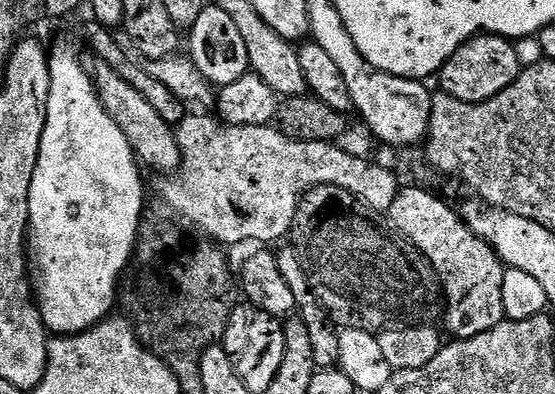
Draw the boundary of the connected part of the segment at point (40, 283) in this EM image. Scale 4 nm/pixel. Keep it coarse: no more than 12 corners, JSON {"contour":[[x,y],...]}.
{"contour":[[70,45],[28,195],[54,335],[111,316],[138,242],[140,162]]}

